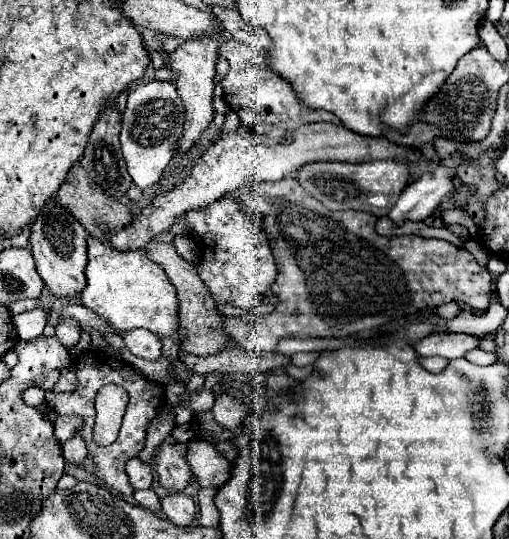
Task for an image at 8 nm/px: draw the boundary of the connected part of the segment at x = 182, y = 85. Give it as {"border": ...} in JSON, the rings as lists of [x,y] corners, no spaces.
{"border":[[[224,31],[214,37],[198,37],[198,39],[188,39],[184,41],[170,57],[172,57],[172,71],[178,71],[180,77],[172,81],[178,87],[178,93],[184,101],[186,107],[186,123],[184,123],[184,137],[180,139],[178,153],[186,153],[194,141],[204,133],[204,129],[210,125],[214,117],[214,107],[212,107],[212,97],[214,97],[214,75],[216,75],[216,59],[218,59],[218,47],[226,41],[228,37]]]}

